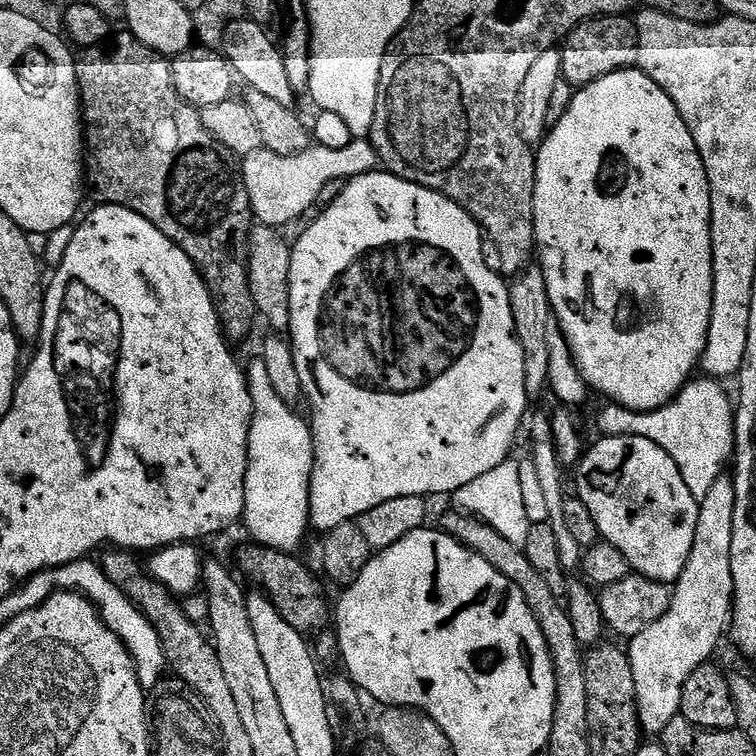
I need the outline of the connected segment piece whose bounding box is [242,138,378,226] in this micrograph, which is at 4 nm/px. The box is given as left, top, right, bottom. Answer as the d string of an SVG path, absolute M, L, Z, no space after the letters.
M353 138L342 150L330 150L313 146L302 154L274 154L261 150L243 157L242 175L246 194L250 194L252 215L261 225L281 226L307 214L311 208L317 207L318 194L326 186L326 182L352 180L367 172L375 172L378 168L376 151L371 139Z

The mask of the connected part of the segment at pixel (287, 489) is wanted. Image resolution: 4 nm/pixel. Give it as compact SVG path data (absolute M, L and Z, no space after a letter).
M260 358L247 365L248 389L252 399L252 429L248 435L248 469L244 491L244 515L242 524L248 527L253 541L265 548L276 548L280 552L297 551L300 539L310 532L310 478L312 477L312 430L307 419L299 416L293 405L278 398L266 370L266 362Z

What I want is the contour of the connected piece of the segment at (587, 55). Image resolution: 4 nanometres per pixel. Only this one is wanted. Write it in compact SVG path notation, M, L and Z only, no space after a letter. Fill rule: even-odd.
M595 16L580 24L568 39L563 41L562 79L579 90L588 84L598 82L606 74L614 74L623 68L635 68L638 65L638 46L636 45L635 19L623 16ZM629 19L629 20L628 20Z

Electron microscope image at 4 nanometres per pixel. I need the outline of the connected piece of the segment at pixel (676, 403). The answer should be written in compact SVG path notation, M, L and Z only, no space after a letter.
M696 378L684 385L684 389L671 400L666 406L662 406L653 412L631 412L628 408L624 408L621 404L605 403L604 409L600 412L600 417L597 418L596 424L600 427L598 430L600 436L637 436L638 438L650 438L650 442L654 442L654 446L662 446L662 450L666 450L666 454L670 454L670 458L674 458L674 466L678 466L678 470L682 474L682 479L686 482L686 487L690 490L690 494L694 494L696 500L706 498L706 494L710 494L710 486L714 486L714 482L718 482L720 476L725 475L726 469L729 467L730 461L734 456L736 446L736 421L734 419L734 400L724 393L724 388L719 379L716 378Z

